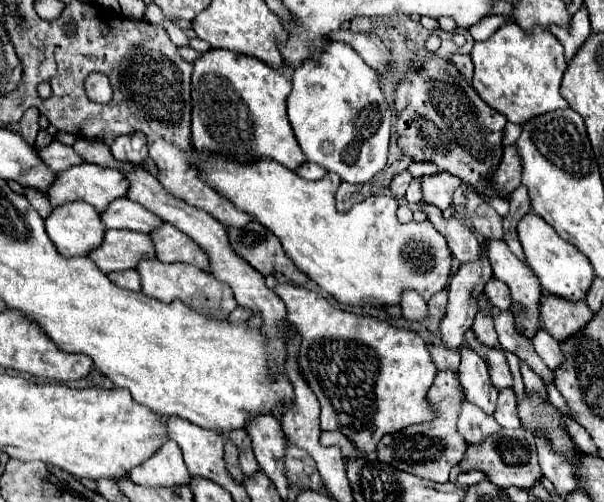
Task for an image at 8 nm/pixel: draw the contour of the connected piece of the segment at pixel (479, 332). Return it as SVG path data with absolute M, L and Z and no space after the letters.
M477 311L477 317L475 317L475 323L473 323L473 331L475 331L475 337L479 343L487 345L487 347L497 347L499 341L497 341L497 331L493 327L493 319L483 313L483 311Z

